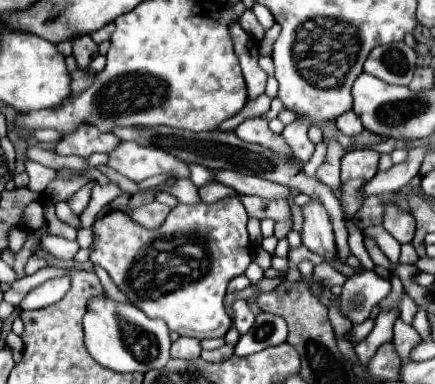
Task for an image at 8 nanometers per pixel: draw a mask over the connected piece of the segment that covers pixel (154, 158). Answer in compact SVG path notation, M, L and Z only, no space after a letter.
M120 141L114 151L108 153L106 167L120 175L140 183L152 175L172 173L174 177L188 177L188 167L174 155L158 151L156 147L142 147L140 143Z

